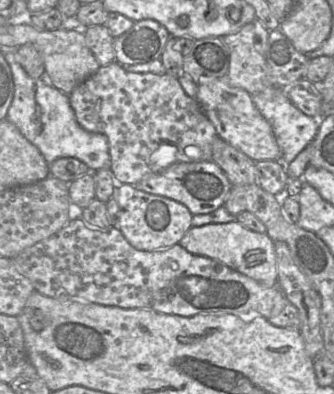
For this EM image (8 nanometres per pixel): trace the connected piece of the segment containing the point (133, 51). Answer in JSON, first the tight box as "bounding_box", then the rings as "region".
{"bounding_box":[115,19,170,66],"region":[[[153,19],[135,22],[128,31],[115,38],[115,62],[122,66],[130,66],[160,59],[170,37],[169,31],[162,24]]]}

